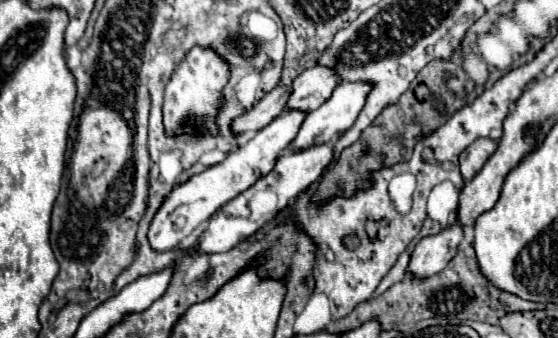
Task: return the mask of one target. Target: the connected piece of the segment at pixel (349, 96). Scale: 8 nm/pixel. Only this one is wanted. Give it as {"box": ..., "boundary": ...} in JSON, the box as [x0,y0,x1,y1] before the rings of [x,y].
{"box":[292,80,374,150],"boundary":[[[360,80],[360,82],[340,82],[336,86],[336,90],[334,90],[334,94],[332,94],[330,100],[326,100],[320,108],[308,112],[308,116],[306,116],[306,120],[304,120],[298,136],[292,142],[292,146],[296,146],[296,150],[304,150],[304,148],[310,148],[314,144],[326,144],[338,132],[348,130],[356,122],[358,114],[362,112],[364,104],[366,104],[366,96],[372,92],[372,88],[374,88],[374,84],[366,82],[366,80]]]}

